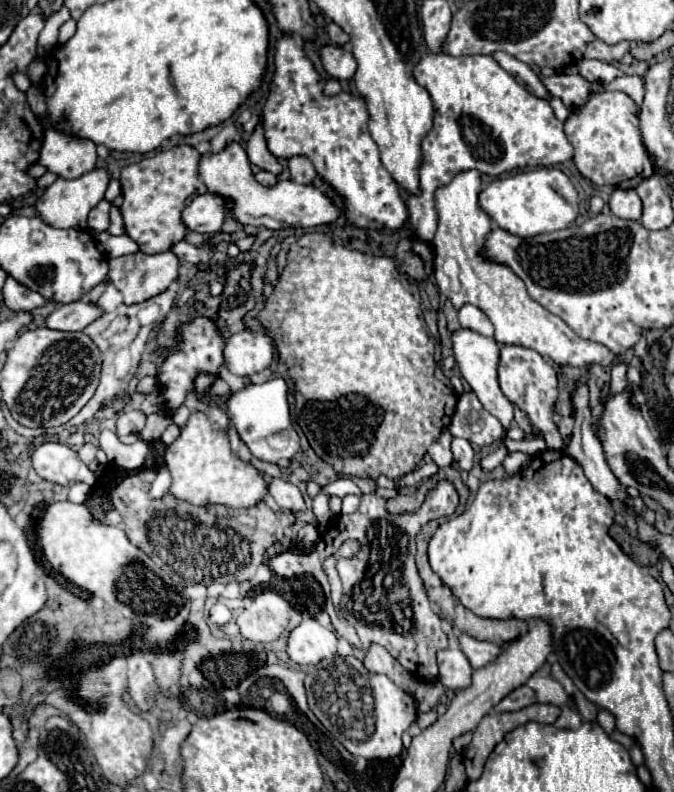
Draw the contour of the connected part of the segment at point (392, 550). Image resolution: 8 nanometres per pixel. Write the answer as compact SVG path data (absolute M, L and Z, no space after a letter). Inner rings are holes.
M439 481L431 491L427 491L419 509L401 515L387 513L383 497L361 495L359 509L351 515L333 519L329 531L315 543L313 551L306 555L296 555L293 551L279 553L269 560L269 567L285 579L309 573L323 587L323 539L363 539L355 557L337 559L337 573L343 583L343 603L339 607L343 609L347 625L357 631L363 651L377 643L419 681L435 681L439 677L437 651L447 649L447 635L441 629L441 617L431 609L415 567L415 535L431 519L453 515L457 505L459 493L449 481ZM375 539L389 539L389 559L387 549Z

